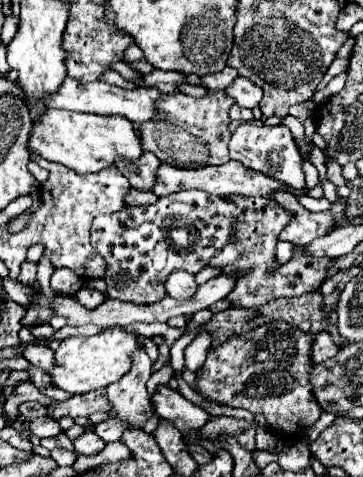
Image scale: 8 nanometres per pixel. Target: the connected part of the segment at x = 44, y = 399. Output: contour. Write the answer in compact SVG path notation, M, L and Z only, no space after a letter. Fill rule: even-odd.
M20 382L20 384L14 388L14 392L8 396L6 404L4 404L4 410L6 410L6 414L8 414L8 426L11 426L20 416L20 404L28 401L40 402L40 404L44 404L44 406L48 406L48 404L54 402L52 398L40 394L34 384L30 384L30 382Z

